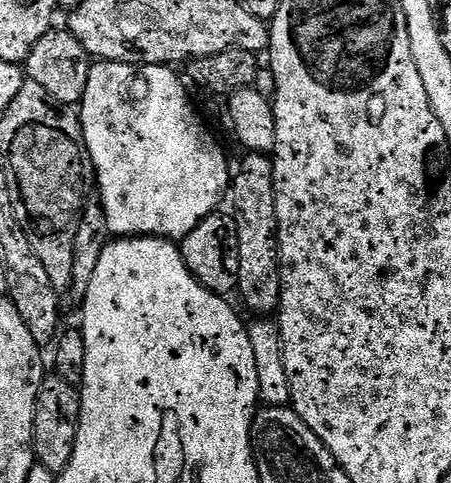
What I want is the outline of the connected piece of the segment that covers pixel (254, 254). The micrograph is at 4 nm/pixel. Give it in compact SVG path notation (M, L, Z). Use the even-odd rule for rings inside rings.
M246 153L239 172L231 180L233 215L239 232L238 293L257 316L272 315L281 303L281 252L278 244L278 216L275 208L274 164L266 154Z

